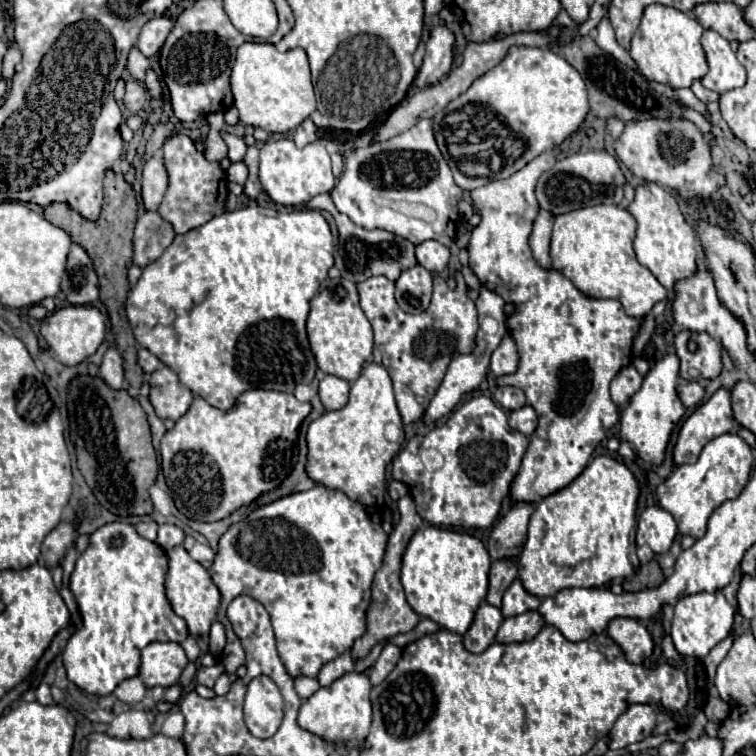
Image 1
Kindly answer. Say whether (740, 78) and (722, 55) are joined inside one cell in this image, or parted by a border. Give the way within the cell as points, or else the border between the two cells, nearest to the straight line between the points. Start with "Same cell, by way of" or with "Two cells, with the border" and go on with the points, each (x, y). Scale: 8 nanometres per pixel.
Same cell, by way of (731, 67)

